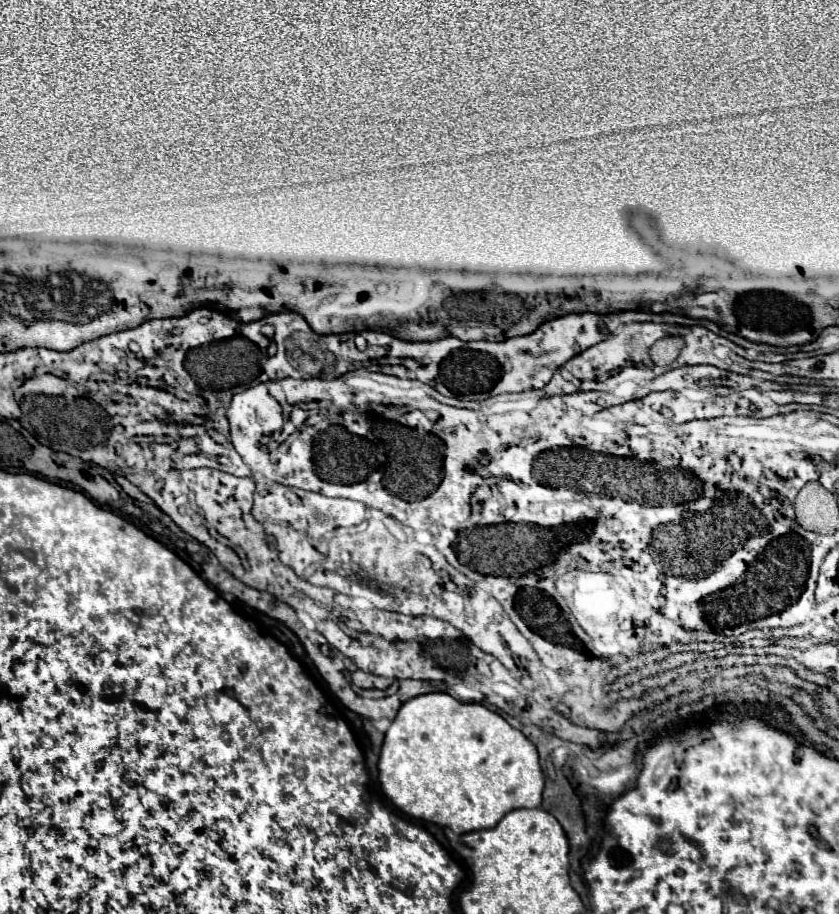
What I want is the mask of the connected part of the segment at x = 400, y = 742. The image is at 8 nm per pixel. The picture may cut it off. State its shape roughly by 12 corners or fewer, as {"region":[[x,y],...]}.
{"region":[[427,693],[385,733],[381,789],[457,835],[541,805],[535,745]]}

